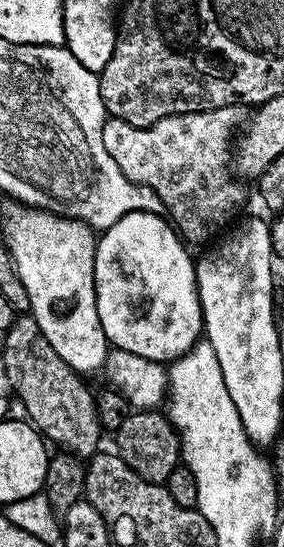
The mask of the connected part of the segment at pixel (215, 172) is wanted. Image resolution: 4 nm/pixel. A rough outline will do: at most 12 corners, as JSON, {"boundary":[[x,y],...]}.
{"boundary":[[240,105],[146,129],[109,117],[103,147],[204,246],[234,220]]}

